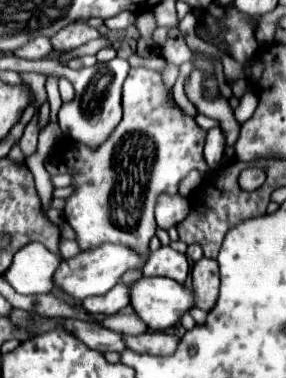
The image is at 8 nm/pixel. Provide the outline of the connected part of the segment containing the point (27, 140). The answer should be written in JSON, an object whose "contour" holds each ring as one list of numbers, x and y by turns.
{"contour":[[34,113,34,119,30,121,30,125,26,125,24,135,20,137,18,145,20,145,22,153,26,157,30,157,32,153,36,153,36,143,38,143,38,113]]}

